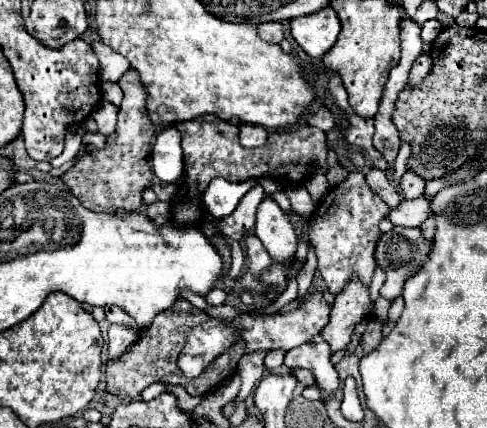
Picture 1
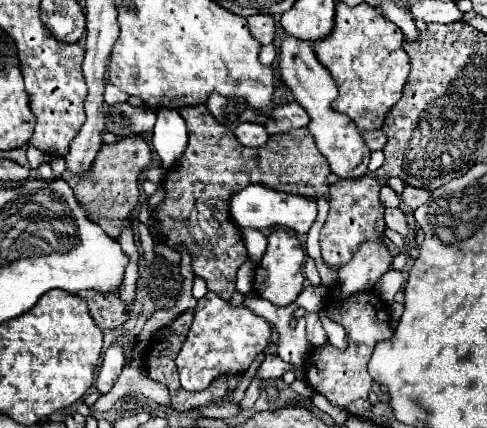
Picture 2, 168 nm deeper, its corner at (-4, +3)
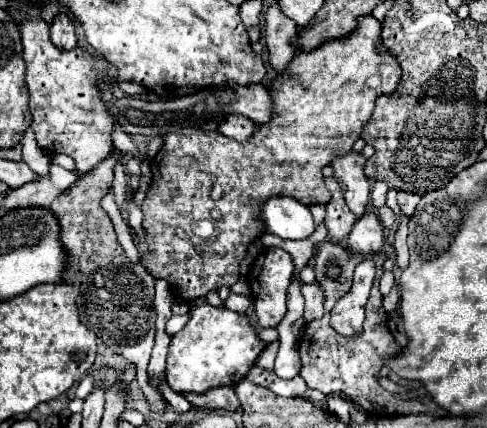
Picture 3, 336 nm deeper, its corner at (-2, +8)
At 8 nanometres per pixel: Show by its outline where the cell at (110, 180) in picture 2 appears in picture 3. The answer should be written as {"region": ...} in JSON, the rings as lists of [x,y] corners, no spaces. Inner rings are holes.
{"region":[[[112,150],[108,158],[86,172],[72,188],[64,190],[52,204],[50,210],[56,214],[62,226],[62,244],[70,254],[64,282],[80,288],[78,312],[80,322],[104,340],[108,348],[122,354],[128,362],[136,364],[136,378],[144,390],[152,410],[164,410],[164,398],[158,390],[148,384],[148,362],[154,346],[154,278],[142,264],[130,264],[122,246],[116,240],[114,226],[100,200],[108,194],[114,180],[114,166],[120,164],[124,154]]]}

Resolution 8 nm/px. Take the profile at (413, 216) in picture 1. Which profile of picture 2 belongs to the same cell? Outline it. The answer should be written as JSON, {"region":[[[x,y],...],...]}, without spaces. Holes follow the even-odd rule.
{"region":[[[386,209],[384,219],[386,219],[386,227],[398,231],[402,237],[408,237],[412,233],[412,229],[408,225],[408,217],[404,215],[402,209]]]}

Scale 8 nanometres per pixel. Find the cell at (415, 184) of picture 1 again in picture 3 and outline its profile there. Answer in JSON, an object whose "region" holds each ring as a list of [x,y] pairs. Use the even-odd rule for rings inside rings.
{"region":[[[398,192],[398,204],[400,204],[400,210],[408,216],[414,214],[416,206],[420,202],[420,196],[418,194],[410,194],[410,192]]]}

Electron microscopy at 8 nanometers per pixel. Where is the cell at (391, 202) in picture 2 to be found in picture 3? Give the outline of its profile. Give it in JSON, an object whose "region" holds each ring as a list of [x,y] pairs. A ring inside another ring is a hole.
{"region":[[[400,214],[400,226],[396,230],[396,238],[394,238],[394,252],[396,252],[396,264],[404,270],[408,266],[408,246],[406,246],[406,236],[408,236],[408,216]]]}

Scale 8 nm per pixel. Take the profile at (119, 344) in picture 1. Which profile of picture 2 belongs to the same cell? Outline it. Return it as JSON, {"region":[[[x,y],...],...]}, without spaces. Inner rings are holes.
{"region":[[[112,345],[104,355],[102,369],[96,377],[96,391],[100,395],[106,395],[112,389],[112,385],[116,383],[122,367],[124,367],[124,353],[122,353],[120,345]]]}

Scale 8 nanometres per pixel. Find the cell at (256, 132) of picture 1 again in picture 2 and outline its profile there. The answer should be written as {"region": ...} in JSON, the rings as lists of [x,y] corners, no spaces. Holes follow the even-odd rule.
{"region":[[[242,123],[234,129],[234,135],[244,147],[262,147],[268,141],[268,133],[260,123]]]}

